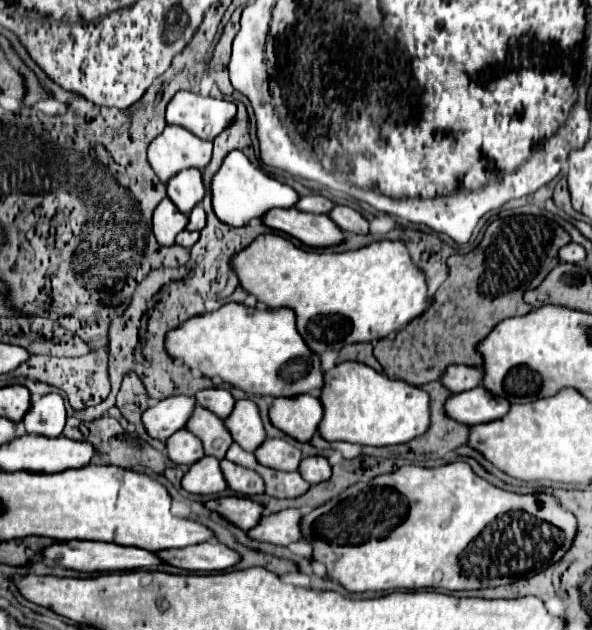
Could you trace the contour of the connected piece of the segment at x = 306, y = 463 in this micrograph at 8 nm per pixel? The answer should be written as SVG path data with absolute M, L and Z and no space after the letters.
M306 457L302 459L298 473L304 477L304 481L316 485L316 483L328 481L332 475L332 469L324 457Z

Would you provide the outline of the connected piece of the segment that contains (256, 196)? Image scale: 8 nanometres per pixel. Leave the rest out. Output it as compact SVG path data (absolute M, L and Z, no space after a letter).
M242 151L228 153L220 171L212 179L214 213L222 223L226 223L230 227L244 227L244 225L248 225L250 219L260 219L270 209L276 209L276 207L282 207L282 209L294 207L298 199L300 197L292 187L262 173L256 165L252 165L248 161L246 155L242 155Z

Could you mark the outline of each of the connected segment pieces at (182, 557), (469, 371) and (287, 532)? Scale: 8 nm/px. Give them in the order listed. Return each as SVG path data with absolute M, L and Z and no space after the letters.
M206 541L192 547L156 551L162 563L186 571L226 571L234 567L240 555L218 541Z
M450 365L444 375L440 377L440 383L450 391L450 393L462 393L468 389L474 389L480 385L480 375L482 369L478 367L466 367L466 365Z
M284 509L278 513L272 513L268 517L262 517L248 533L250 539L260 543L274 543L274 545L290 545L292 541L298 541L300 529L300 511L298 509Z

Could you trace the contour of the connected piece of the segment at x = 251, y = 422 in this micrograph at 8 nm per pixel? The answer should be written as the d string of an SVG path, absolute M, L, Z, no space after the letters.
M250 399L236 401L232 413L224 419L224 425L228 427L234 443L238 443L240 447L244 447L244 451L250 453L256 451L256 447L260 447L266 437L258 407Z

